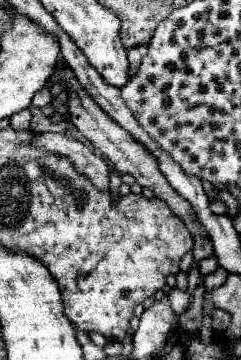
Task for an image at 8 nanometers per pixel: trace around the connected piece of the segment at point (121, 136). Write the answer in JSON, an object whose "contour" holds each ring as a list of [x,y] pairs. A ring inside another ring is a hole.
{"contour":[[[58,62],[56,68],[54,68],[54,74],[52,74],[52,78],[50,78],[48,82],[50,82],[50,84],[64,84],[64,86],[66,86],[66,92],[68,92],[68,96],[70,96],[70,98],[68,98],[70,120],[72,120],[72,124],[94,144],[94,148],[96,148],[104,158],[108,156],[110,162],[118,168],[118,172],[128,172],[128,174],[132,174],[140,186],[150,188],[158,198],[162,198],[166,204],[170,204],[172,212],[174,212],[176,216],[180,216],[180,218],[188,224],[190,232],[194,234],[194,252],[192,252],[192,254],[194,254],[194,262],[200,262],[200,260],[208,258],[210,254],[214,254],[208,234],[206,234],[204,228],[200,228],[200,224],[196,222],[196,216],[194,216],[190,204],[168,184],[166,176],[164,176],[164,174],[160,172],[160,168],[158,168],[158,160],[156,160],[148,150],[140,148],[140,144],[136,144],[136,142],[128,136],[128,132],[124,132],[124,128],[120,128],[120,126],[92,100],[92,96],[88,96],[88,92],[80,86],[78,78],[74,76],[72,68],[70,68],[66,62]]]}

